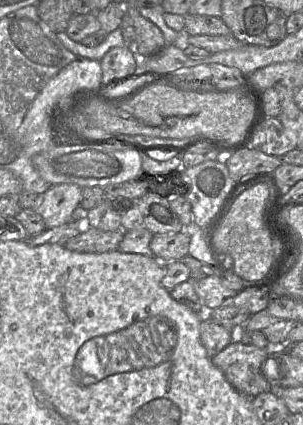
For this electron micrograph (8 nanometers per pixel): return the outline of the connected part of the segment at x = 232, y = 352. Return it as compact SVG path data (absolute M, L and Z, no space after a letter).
M234 339L211 360L238 392L254 398L260 393L273 390L261 372L261 365L269 350Z

